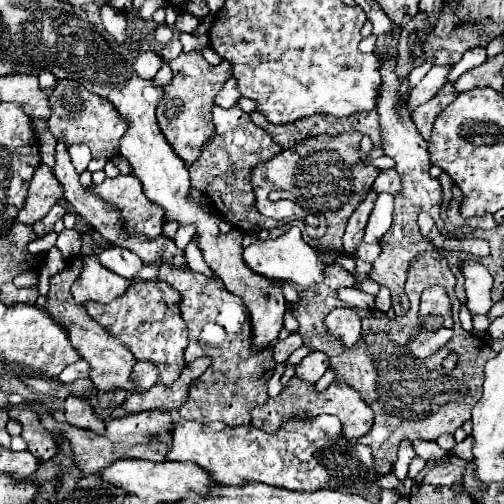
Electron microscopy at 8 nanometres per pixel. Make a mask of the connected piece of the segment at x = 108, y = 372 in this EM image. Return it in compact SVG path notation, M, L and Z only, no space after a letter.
M82 254L70 258L70 262L66 264L66 268L58 274L54 274L50 278L50 292L48 292L48 300L46 300L46 306L44 310L66 330L68 334L68 340L72 342L72 346L78 350L80 358L88 360L92 372L90 372L90 380L96 384L96 388L100 392L108 392L108 390L114 390L116 386L124 388L124 390L132 390L132 382L130 382L130 372L132 372L132 366L136 364L134 356L126 350L126 346L122 346L116 338L112 338L104 328L100 328L100 324L96 324L88 312L84 312L80 306L74 304L72 296L70 296L70 286L72 282L78 278L80 270L82 270L82 264L84 258Z

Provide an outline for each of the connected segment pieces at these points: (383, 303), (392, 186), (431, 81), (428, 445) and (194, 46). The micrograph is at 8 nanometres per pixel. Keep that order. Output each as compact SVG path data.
M380 288L375 296L375 307L380 312L388 312L391 309L391 294L388 288Z
M390 168L390 170L382 170L378 174L378 178L374 180L374 186L372 186L376 192L390 192L390 194L396 194L400 190L400 178L398 178L398 172L396 168Z
M432 66L430 72L410 90L408 96L408 110L418 108L420 104L428 102L436 96L436 92L446 84L446 76L450 72L450 66Z
M414 440L414 450L424 460L440 460L448 456L446 450L442 450L436 442L428 442L428 440Z
M180 34L180 42L184 46L182 52L192 52L192 50L204 50L206 46L210 46L210 40L206 34L196 36L196 34Z

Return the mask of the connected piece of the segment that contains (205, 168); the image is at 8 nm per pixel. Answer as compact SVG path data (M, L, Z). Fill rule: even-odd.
M214 106L214 126L216 132L204 142L200 160L196 164L190 164L190 184L198 188L208 200L212 200L212 208L222 214L222 218L236 228L256 232L260 228L268 228L268 220L260 216L254 202L254 190L250 186L250 170L258 162L264 162L272 158L276 152L280 152L280 146L270 138L270 134L262 128L258 128L246 112L242 112L238 106L232 108L220 108Z

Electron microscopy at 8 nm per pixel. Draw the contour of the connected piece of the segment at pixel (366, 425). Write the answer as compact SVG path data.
M292 378L276 398L270 398L266 404L260 404L252 410L252 426L260 428L264 432L276 432L276 428L280 428L280 424L284 424L284 420L290 420L292 416L314 420L320 414L332 414L332 416L340 418L344 436L350 436L350 440L364 436L372 428L372 422L374 422L374 414L372 414L370 406L348 384L344 384L344 382L330 384L324 392L314 392L312 384Z

